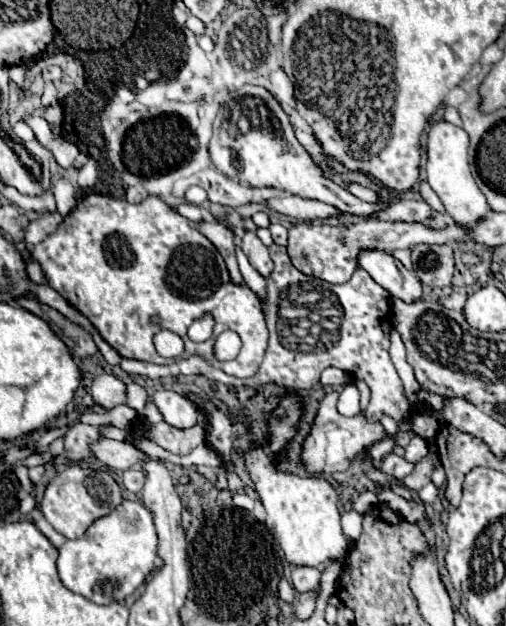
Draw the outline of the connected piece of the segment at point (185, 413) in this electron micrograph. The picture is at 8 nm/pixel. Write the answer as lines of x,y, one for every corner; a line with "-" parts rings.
156,391
152,399
158,405
160,413
164,415
164,421
170,423
172,427
184,429
196,425
196,407
184,395
176,391

